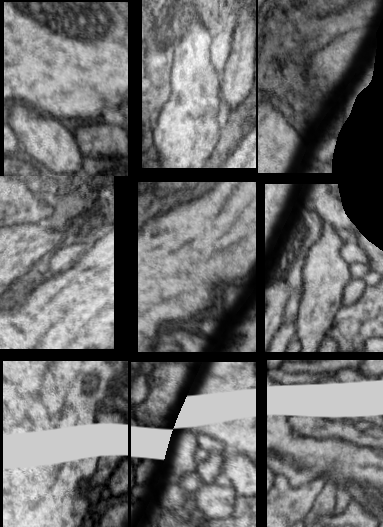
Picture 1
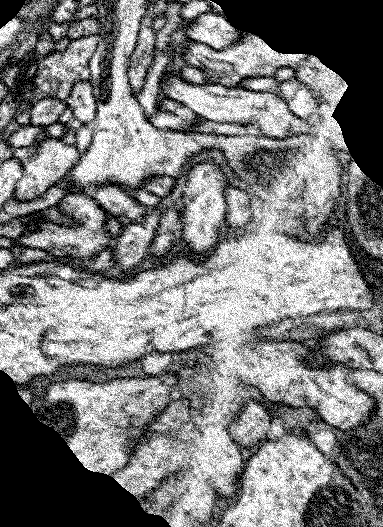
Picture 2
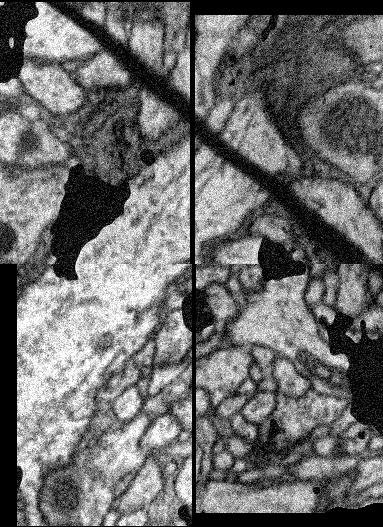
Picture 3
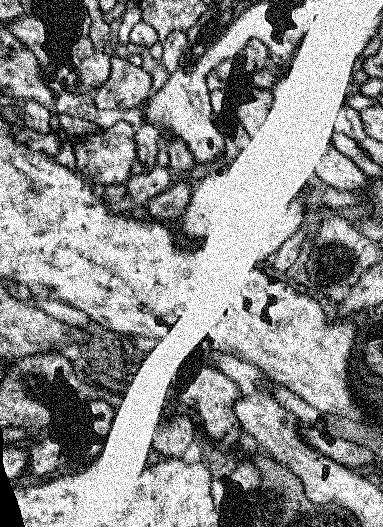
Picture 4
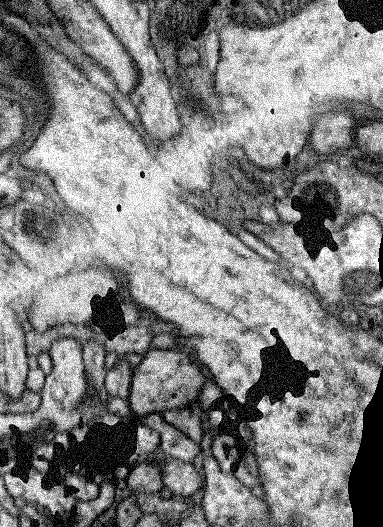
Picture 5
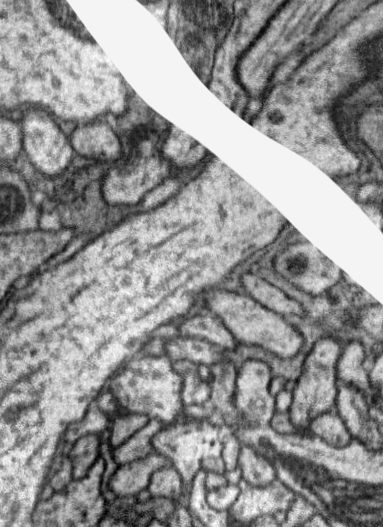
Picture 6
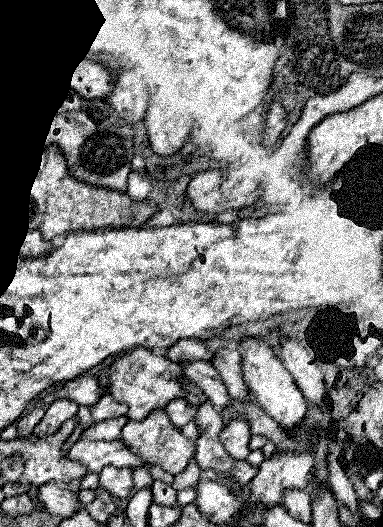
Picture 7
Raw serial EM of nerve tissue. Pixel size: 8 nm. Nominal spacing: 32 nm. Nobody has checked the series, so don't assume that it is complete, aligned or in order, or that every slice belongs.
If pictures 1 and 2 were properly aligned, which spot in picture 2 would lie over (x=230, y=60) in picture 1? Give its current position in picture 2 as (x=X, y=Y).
(x=370, y=364)

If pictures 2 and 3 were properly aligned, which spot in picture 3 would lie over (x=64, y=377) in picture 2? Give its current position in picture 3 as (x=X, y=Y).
(x=31, y=258)

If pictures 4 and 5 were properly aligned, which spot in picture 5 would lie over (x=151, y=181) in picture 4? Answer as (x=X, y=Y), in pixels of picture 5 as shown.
(x=130, y=339)

